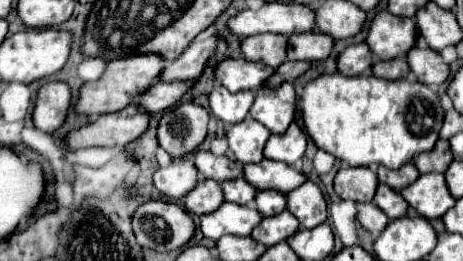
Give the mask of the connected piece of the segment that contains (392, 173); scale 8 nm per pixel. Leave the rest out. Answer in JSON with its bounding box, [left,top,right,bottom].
[377,163,419,191]

